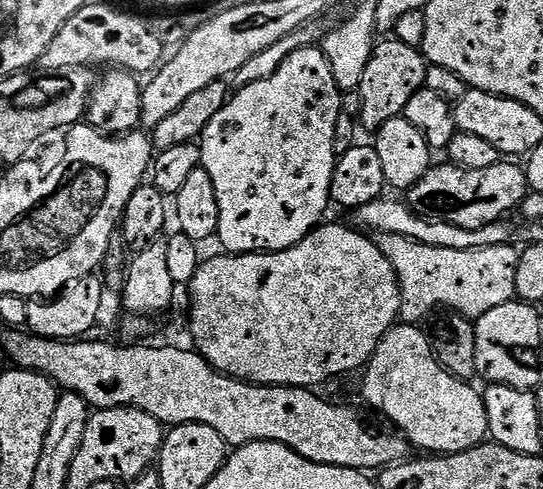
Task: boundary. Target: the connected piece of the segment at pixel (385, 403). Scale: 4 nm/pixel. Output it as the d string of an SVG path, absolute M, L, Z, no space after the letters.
M413 322L398 323L379 342L372 360L364 369L365 381L361 384L361 392L365 400L377 412L382 412L393 424L398 424L400 431L414 449L426 448L429 454L448 454L450 452L466 452L479 444L486 443L489 436L487 426L487 410L485 398L480 391L469 385L462 377L454 376L447 371L436 352L430 337L420 332Z

